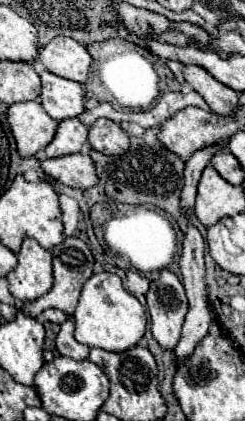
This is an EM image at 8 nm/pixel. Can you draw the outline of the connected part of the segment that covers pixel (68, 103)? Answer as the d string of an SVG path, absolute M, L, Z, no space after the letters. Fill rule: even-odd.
M41 72L39 76L41 76L39 102L51 118L55 120L75 118L85 110L83 106L85 94L79 82L65 80L51 72Z

